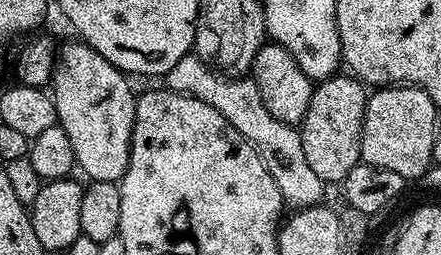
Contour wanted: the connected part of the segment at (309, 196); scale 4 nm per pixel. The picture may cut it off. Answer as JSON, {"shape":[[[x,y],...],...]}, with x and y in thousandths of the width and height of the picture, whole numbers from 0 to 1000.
{"shape":[[[440,204],[410,220],[410,235],[374,298],[376,349],[417,369],[422,384],[444,384],[474,424],[492,424],[556,549],[592,612],[601,659],[610,659],[610,690],[628,722],[644,796],[660,816],[719,808],[735,788],[737,718],[710,659],[701,659],[701,627],[692,627],[692,580],[683,580],[683,533],[671,498],[646,486],[612,451],[592,392],[592,361],[583,361],[578,310],[567,298],[517,306],[469,259]]]}

